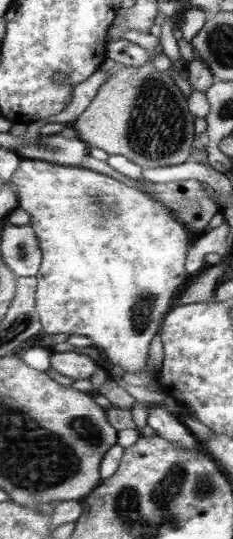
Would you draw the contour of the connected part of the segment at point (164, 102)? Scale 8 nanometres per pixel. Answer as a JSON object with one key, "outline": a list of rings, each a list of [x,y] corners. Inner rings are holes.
{"outline":[[[151,49],[151,51],[148,51],[148,53],[150,53],[150,57],[151,59],[149,59],[149,61],[147,62],[146,65],[143,65],[142,67],[128,67],[128,66],[119,66],[117,67],[117,69],[114,71],[114,74],[112,74],[110,77],[108,77],[102,84],[102,86],[98,89],[98,92],[96,93],[96,96],[93,98],[92,102],[88,105],[88,107],[86,108],[86,110],[80,114],[80,116],[78,116],[78,118],[74,121],[72,125],[72,127],[75,129],[75,131],[79,134],[79,137],[82,138],[87,144],[89,144],[92,147],[99,147],[100,149],[104,149],[104,151],[107,151],[110,155],[124,155],[125,158],[127,158],[128,160],[130,160],[131,162],[133,162],[134,164],[136,164],[137,166],[140,166],[142,169],[145,168],[157,168],[157,167],[165,167],[165,166],[172,166],[172,165],[180,165],[181,163],[184,164],[185,161],[189,161],[191,159],[191,156],[194,153],[194,146],[195,146],[195,139],[196,139],[196,131],[194,131],[194,115],[192,115],[192,113],[190,113],[190,109],[188,109],[188,104],[189,104],[189,100],[188,98],[186,98],[186,95],[184,95],[184,93],[182,93],[182,91],[180,91],[180,89],[176,86],[176,83],[174,83],[174,79],[172,79],[172,77],[170,77],[170,75],[168,75],[167,72],[161,72],[159,70],[156,70],[154,68],[154,65],[152,65],[152,58],[154,57],[154,55],[156,55],[155,52],[153,52],[153,49]]]}

